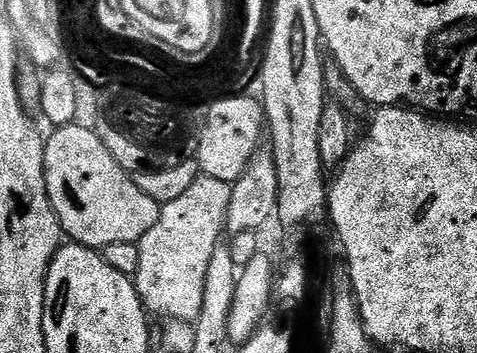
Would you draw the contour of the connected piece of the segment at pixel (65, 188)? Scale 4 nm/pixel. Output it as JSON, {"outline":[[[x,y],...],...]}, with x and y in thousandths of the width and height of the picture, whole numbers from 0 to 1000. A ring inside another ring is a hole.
{"outline":[[[147,351],[124,357],[111,377],[117,380],[109,391],[103,385],[92,414],[92,504],[109,595],[117,601],[117,618],[126,626],[132,669],[157,691],[203,711],[231,700],[231,688],[294,686],[306,654],[314,654],[314,643],[331,632],[340,584],[314,564],[314,552],[289,541],[270,490],[247,473],[239,439],[222,428],[199,365],[180,368]]]}

